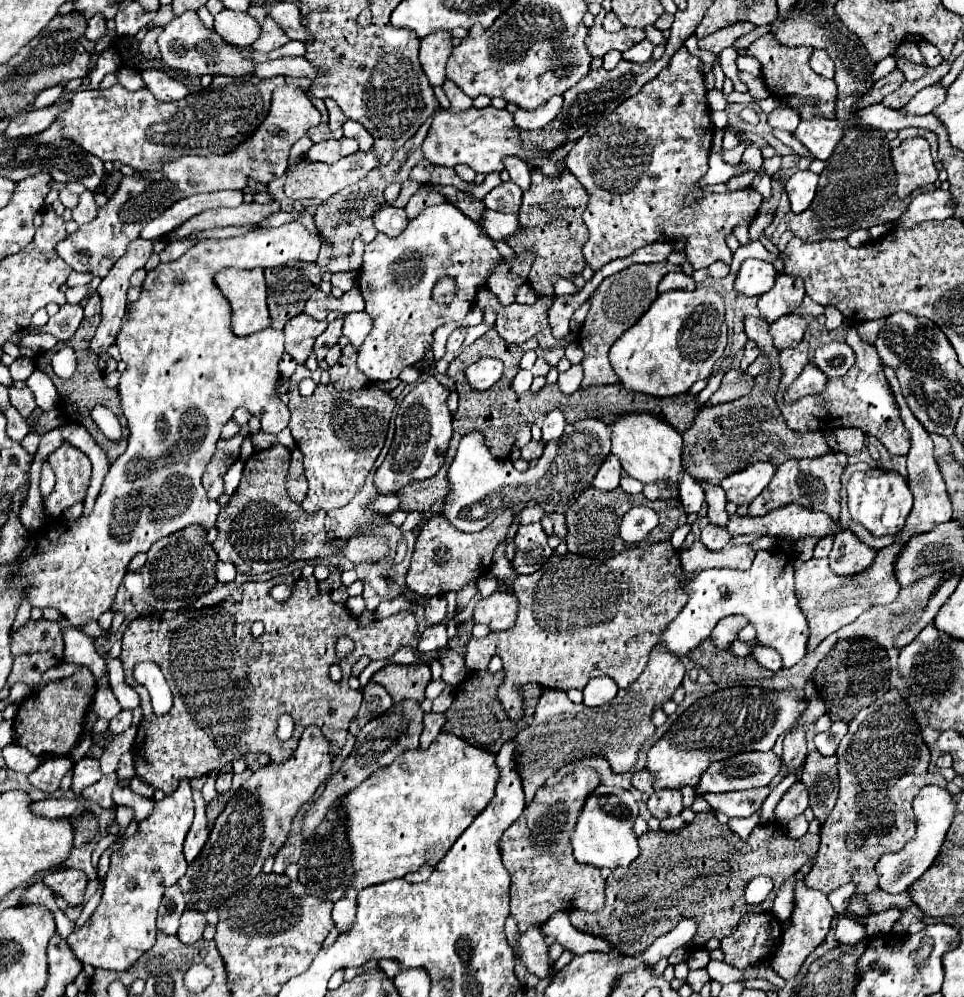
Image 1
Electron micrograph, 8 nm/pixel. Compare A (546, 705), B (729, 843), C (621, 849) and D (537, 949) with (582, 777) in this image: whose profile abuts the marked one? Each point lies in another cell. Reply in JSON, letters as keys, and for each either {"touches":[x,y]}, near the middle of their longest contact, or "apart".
{"A":{"touches":[534,794]},"B":{"touches":[598,910]},"C":{"touches":[573,831]},"D":{"touches":[529,927]}}

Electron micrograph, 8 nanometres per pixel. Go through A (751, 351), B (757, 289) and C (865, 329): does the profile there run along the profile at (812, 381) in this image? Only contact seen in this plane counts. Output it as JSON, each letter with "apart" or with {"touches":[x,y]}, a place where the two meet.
{"A":"apart","B":"apart","C":"apart"}

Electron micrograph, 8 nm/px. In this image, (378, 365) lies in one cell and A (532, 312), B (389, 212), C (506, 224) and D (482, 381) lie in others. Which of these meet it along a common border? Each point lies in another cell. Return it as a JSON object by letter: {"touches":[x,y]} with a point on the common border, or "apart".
{"A":{"touches":[475,295]},"B":{"touches":[397,235]},"C":{"touches":[484,232]},"D":"apart"}

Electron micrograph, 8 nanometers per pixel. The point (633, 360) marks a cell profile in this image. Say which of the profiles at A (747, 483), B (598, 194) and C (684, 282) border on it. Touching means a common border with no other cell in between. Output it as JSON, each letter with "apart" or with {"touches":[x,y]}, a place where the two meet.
{"A":"apart","B":"apart","C":{"touches":[676,289]}}

